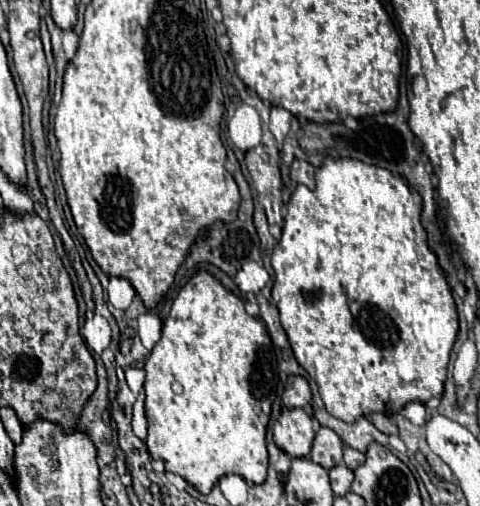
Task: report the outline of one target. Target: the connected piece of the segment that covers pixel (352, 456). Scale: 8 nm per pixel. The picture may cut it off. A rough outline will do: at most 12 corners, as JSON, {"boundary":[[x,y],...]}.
{"boundary":[[345,446],[345,464],[355,470],[365,462],[365,454]]}

